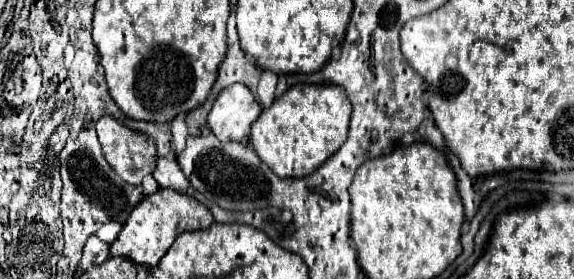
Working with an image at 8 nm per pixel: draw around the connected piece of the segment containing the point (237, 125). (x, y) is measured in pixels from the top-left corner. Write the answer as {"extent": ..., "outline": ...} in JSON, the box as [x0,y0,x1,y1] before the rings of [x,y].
{"extent":[209,83,261,141],"outline":[[[233,83],[225,87],[209,113],[209,129],[219,141],[247,141],[251,123],[261,115],[261,105],[247,85]]]}

